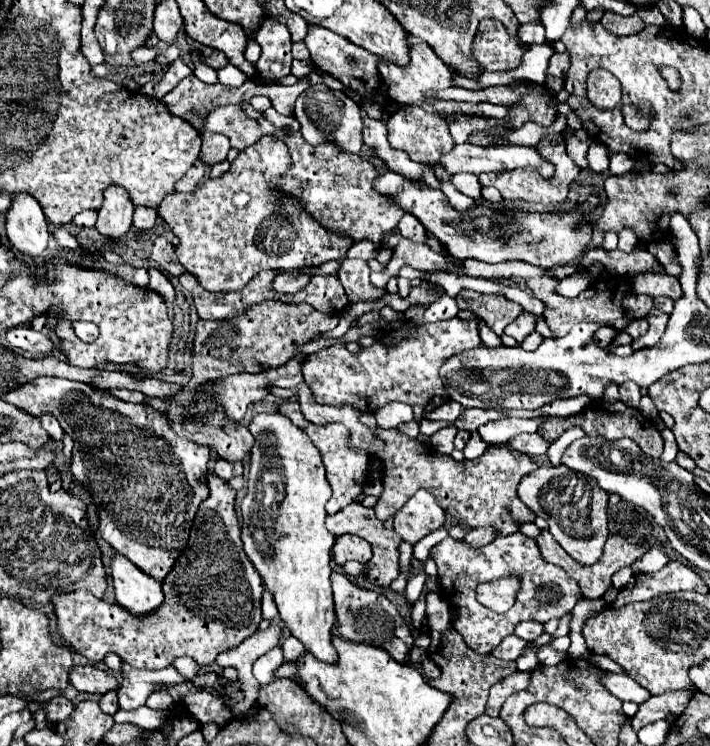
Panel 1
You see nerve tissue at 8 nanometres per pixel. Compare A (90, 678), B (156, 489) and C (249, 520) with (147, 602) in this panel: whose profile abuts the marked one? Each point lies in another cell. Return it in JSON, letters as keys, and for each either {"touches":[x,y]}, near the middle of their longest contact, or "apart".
{"A":"apart","B":{"touches":[138,567]},"C":"apart"}

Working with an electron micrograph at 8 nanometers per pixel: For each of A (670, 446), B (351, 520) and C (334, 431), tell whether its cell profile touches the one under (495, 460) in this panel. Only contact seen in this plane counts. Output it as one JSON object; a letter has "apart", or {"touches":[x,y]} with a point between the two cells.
{"A":"apart","B":{"touches":[377,516]},"C":{"touches":[333,422]}}

